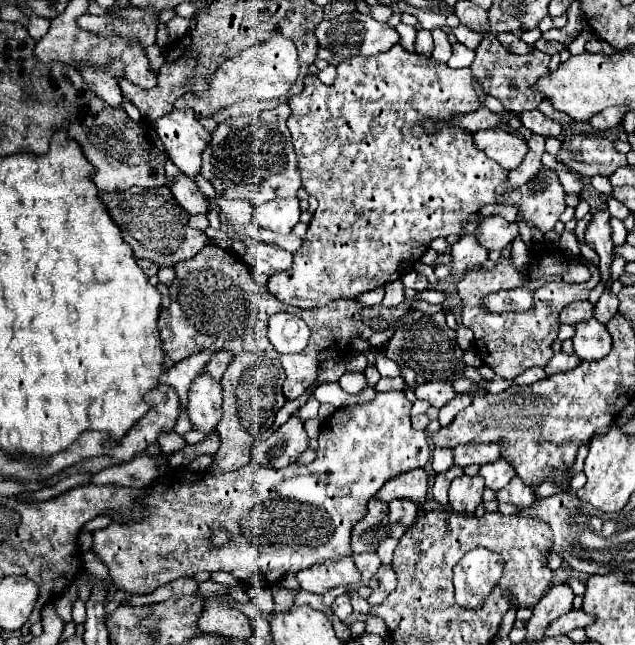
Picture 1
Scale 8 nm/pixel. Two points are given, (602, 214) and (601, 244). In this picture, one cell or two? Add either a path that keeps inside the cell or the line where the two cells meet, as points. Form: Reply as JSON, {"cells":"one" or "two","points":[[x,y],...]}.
{"cells":"one","points":[[601,229]]}

